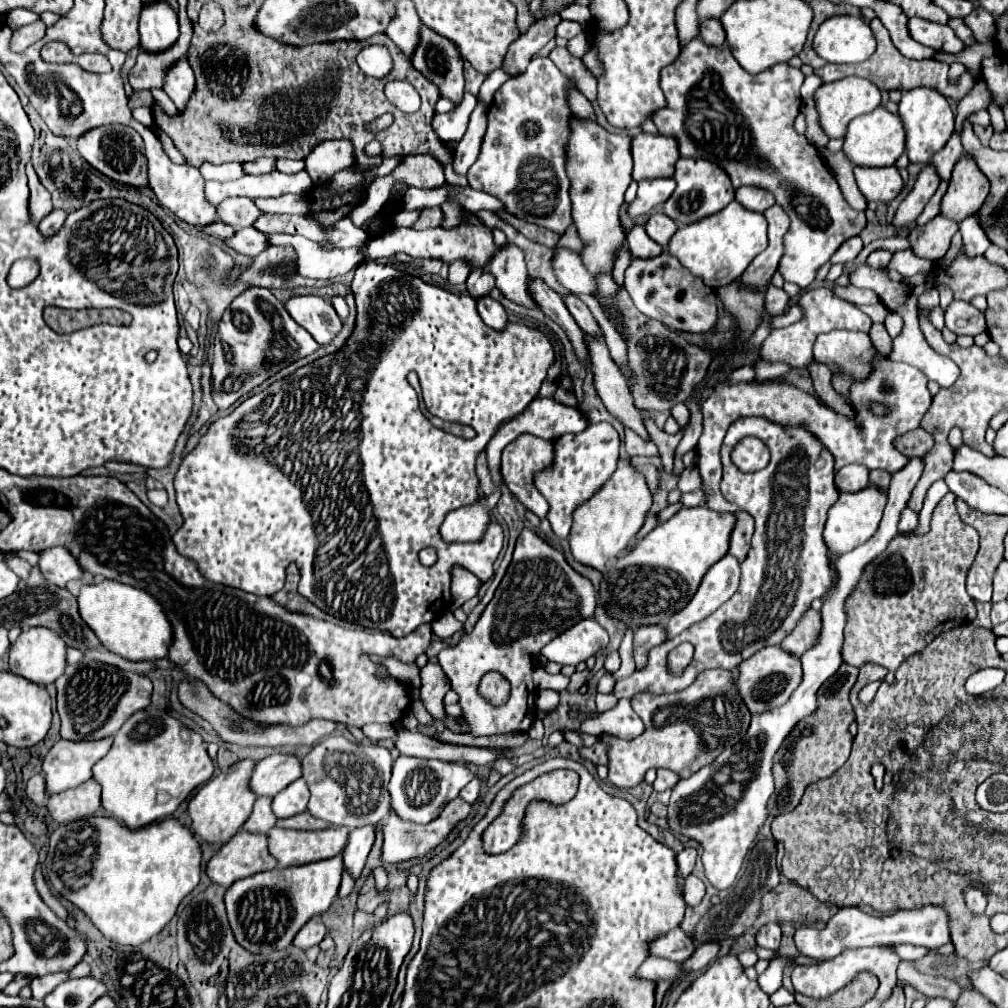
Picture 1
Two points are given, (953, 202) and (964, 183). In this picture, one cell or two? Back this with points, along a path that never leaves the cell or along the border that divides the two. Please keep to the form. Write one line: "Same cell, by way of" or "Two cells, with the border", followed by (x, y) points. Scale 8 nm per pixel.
Same cell, by way of (962, 192)

